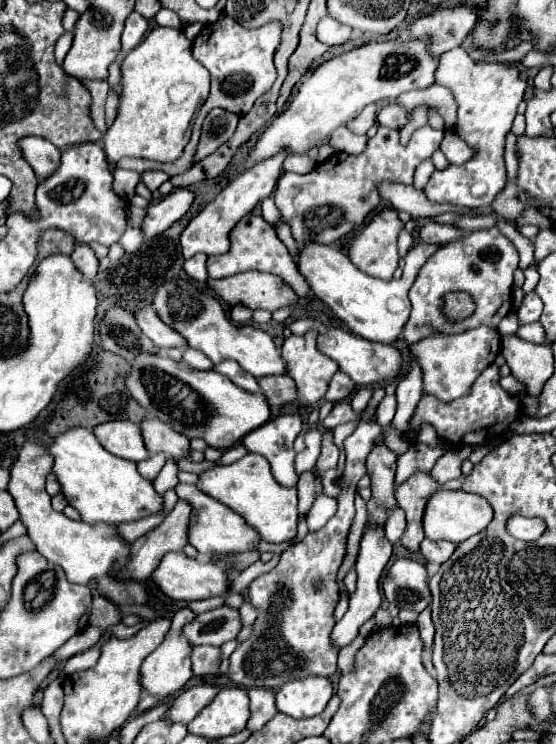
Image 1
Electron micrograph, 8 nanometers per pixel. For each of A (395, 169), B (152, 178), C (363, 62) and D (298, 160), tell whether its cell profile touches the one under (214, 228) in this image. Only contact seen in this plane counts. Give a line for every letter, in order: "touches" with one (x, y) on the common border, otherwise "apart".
A: touches (276, 183)
B: apart
C: touches (271, 157)
D: touches (283, 163)

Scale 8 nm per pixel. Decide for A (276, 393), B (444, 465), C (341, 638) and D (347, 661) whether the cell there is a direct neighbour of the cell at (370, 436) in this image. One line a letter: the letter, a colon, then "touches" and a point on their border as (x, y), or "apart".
A: apart
B: apart
C: touches (331, 639)
D: touches (337, 659)

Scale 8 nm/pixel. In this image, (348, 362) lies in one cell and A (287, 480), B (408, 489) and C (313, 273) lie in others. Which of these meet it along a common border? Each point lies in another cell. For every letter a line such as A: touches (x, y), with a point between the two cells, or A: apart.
A: apart
B: apart
C: touches (365, 337)

